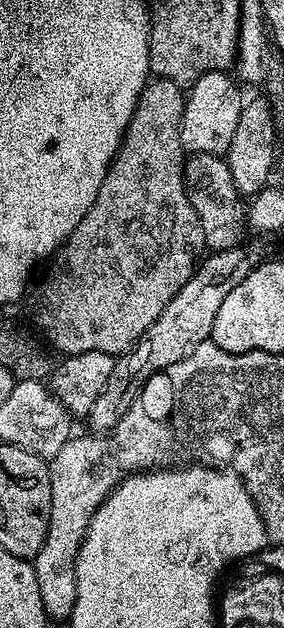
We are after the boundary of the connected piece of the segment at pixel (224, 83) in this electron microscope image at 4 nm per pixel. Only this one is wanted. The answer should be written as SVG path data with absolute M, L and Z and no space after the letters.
M226 71L205 73L189 86L184 115L180 123L182 148L187 154L208 153L222 155L227 152L236 135L236 125L240 121L244 96L238 90L239 82Z

